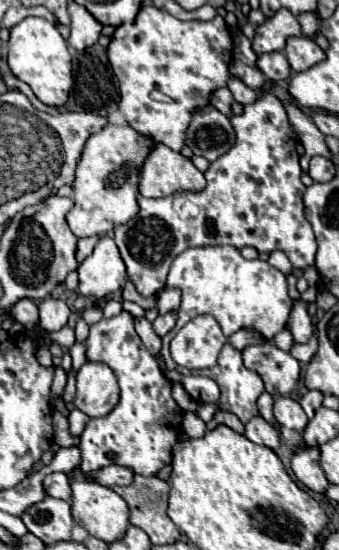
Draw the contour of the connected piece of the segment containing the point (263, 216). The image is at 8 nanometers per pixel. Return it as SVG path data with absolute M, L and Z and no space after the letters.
M262 94L256 102L246 104L240 116L232 116L236 130L236 144L218 160L214 160L206 172L208 186L202 192L176 192L164 198L138 198L140 212L122 226L114 228L114 240L120 248L122 260L128 268L128 276L140 294L152 296L164 288L168 268L172 260L192 246L254 246L258 252L282 250L294 264L294 268L308 268L314 264L316 242L308 220L304 218L304 184L300 182L298 164L298 138L290 128L286 110L274 94Z

